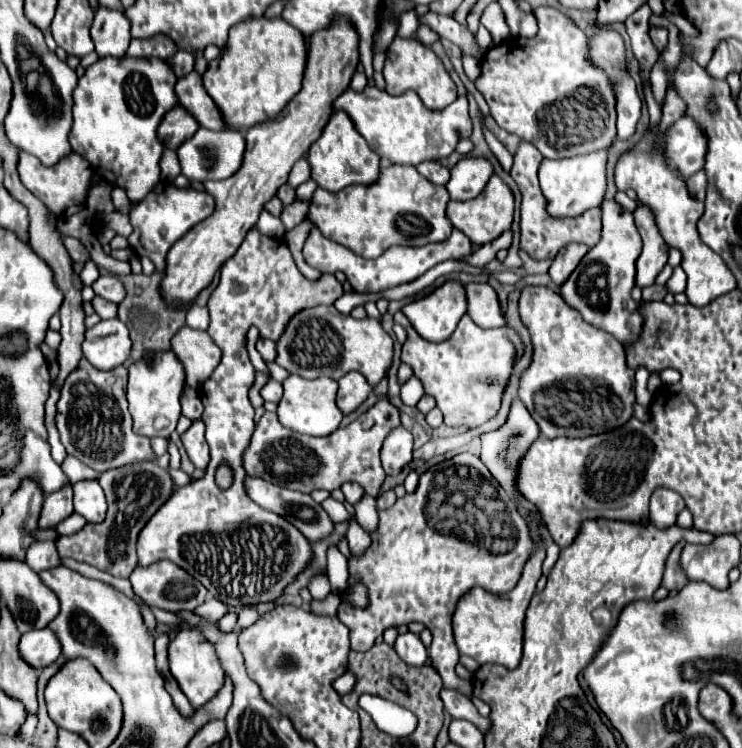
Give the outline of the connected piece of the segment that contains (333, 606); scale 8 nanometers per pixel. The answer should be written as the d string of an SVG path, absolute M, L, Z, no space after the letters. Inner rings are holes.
M329 593L327 599L323 601L311 601L311 609L315 615L335 615L339 605L341 605L341 599L335 593Z

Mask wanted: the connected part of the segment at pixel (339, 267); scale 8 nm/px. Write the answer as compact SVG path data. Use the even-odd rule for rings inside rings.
M313 227L309 231L305 245L303 245L303 257L305 257L307 265L319 269L321 273L331 273L331 275L335 275L337 271L345 273L345 277L351 283L355 293L377 293L381 289L391 289L401 283L409 283L409 281L421 277L431 267L435 267L437 263L447 261L447 259L461 259L461 257L469 255L471 251L473 251L471 241L459 229L453 229L451 237L443 243L429 243L425 247L403 247L403 245L389 247L379 259L363 259L363 257L355 255L347 247L341 247L339 243L323 237L317 227Z

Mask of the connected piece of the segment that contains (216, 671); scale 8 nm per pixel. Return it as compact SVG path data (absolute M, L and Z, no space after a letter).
M181 629L179 635L173 635L169 643L169 665L171 665L173 677L177 679L181 691L191 701L193 709L199 709L205 703L209 703L225 683L225 671L215 653L215 645L203 635L199 635L199 631Z

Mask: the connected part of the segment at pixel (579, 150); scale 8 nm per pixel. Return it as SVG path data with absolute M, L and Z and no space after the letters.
M537 7L535 15L539 21L537 37L509 37L491 47L483 57L483 73L475 81L475 87L485 97L497 125L533 143L545 159L567 159L607 149L615 135L615 97L607 75L599 71L599 67L587 63L585 33L575 25L573 19L553 7Z

